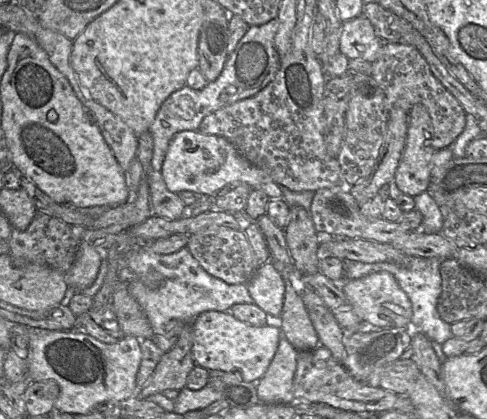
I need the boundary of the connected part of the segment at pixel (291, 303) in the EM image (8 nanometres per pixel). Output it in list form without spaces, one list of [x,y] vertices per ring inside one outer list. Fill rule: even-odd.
[[[296,271],[294,281],[286,279],[286,291],[281,313],[282,337],[285,337],[297,351],[313,350],[320,345],[320,339],[309,318],[302,299],[303,279]]]

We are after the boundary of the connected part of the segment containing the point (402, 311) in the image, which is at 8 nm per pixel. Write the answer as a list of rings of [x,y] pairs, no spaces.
[[[386,271],[369,274],[359,279],[344,280],[341,288],[355,313],[377,328],[407,328],[412,317],[412,304],[394,276]]]

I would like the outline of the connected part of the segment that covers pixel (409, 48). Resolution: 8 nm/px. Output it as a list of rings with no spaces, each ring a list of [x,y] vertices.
[[[383,41],[378,56],[372,62],[371,76],[384,92],[388,113],[393,107],[409,112],[417,103],[426,107],[431,118],[431,134],[425,142],[426,145],[435,150],[449,147],[463,131],[466,112],[459,101],[432,74],[429,64],[415,46]]]

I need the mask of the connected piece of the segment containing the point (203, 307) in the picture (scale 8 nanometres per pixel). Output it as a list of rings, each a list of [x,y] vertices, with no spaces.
[[[144,246],[136,248],[127,258],[127,266],[138,276],[155,269],[165,277],[164,284],[157,290],[150,290],[142,281],[128,282],[130,295],[138,302],[145,313],[154,334],[162,334],[175,322],[191,323],[204,312],[230,312],[236,304],[253,304],[247,284],[228,284],[210,275],[193,257],[188,247],[172,254],[157,254]]]

